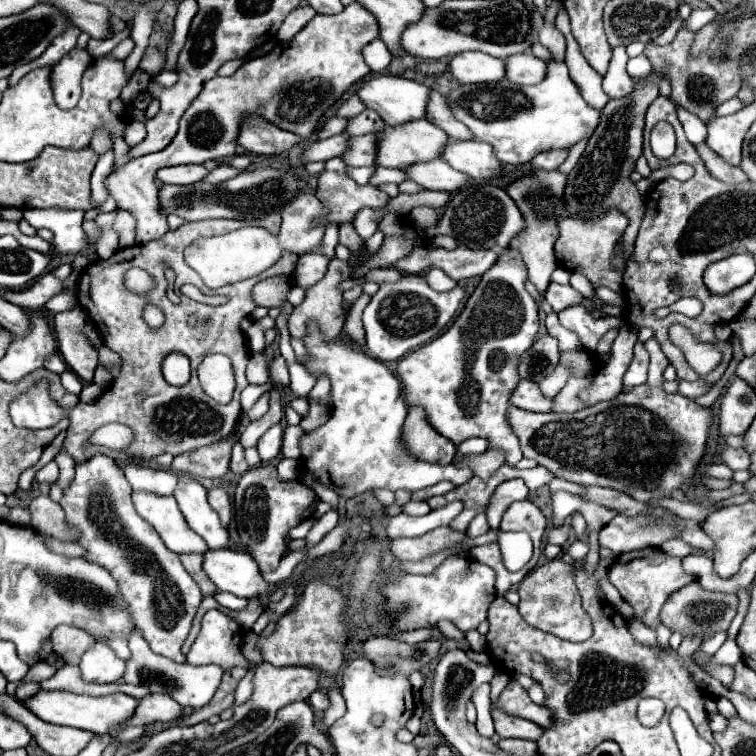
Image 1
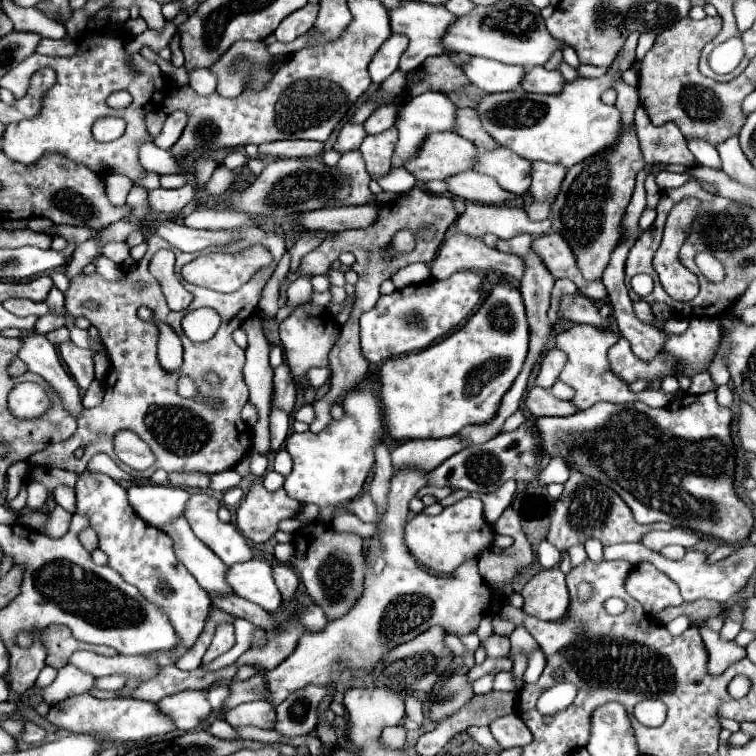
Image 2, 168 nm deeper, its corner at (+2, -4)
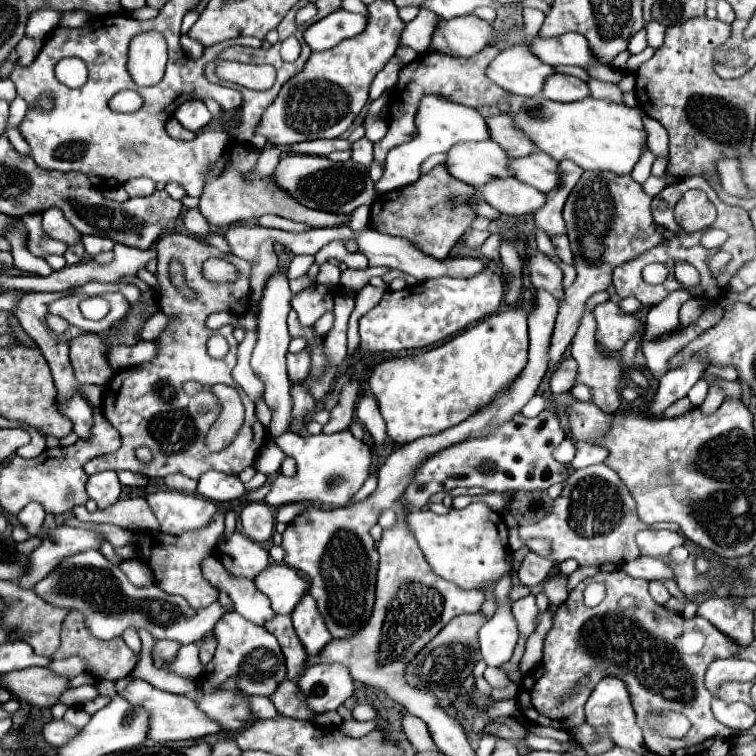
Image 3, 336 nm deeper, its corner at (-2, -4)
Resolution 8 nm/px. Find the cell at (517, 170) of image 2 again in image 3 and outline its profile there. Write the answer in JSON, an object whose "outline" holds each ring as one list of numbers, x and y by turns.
{"outline":[[545,152,531,154,525,158,513,158,509,162,509,168,513,170,517,180,541,192,549,192,559,184,559,162]]}

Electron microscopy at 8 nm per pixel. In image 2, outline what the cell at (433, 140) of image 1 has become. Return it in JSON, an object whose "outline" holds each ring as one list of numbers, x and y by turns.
{"outline":[[433,132,419,146,419,152,403,164,419,182,427,180,445,180,457,172,471,168,477,156,477,148,457,136,455,132]]}

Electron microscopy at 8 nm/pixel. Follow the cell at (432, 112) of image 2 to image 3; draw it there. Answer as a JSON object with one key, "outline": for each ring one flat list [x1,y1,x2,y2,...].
{"outline":[[425,96,419,106,421,108,419,108,417,120,415,120,419,132,417,132,417,136,413,140,399,144,399,146,389,150,385,160,383,176,375,184,377,194,391,192,391,190,397,190,397,188,403,188,403,186,409,186,409,184,417,182,417,178,421,176,421,164,433,154,449,152,449,148,453,148,459,142,483,142,483,140,489,140,489,128,487,128,485,118,473,108,449,102,449,100,441,98,441,96]]}

